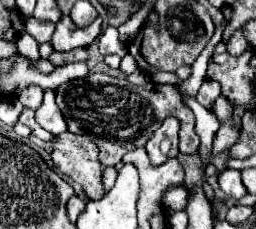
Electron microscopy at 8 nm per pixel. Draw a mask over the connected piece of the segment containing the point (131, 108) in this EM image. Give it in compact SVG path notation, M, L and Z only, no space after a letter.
M105 72L89 74L79 80L71 80L57 88L57 106L65 116L67 128L73 134L89 136L101 150L99 160L105 166L115 166L121 162L123 154L143 146L151 132L161 126L167 116L181 120L181 152L195 154L199 150L199 136L195 132L195 116L189 106L183 104L179 92L171 84L155 84L141 88L131 84L127 78L115 78Z

